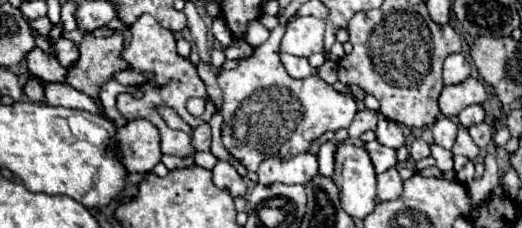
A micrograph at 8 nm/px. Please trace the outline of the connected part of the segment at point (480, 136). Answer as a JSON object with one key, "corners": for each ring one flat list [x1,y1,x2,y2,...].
{"corners":[[488,123,472,125,468,131,470,131,470,135,472,135,474,143,476,143,480,149,484,149,484,147,492,141,492,135,494,135,494,129,492,129]]}

